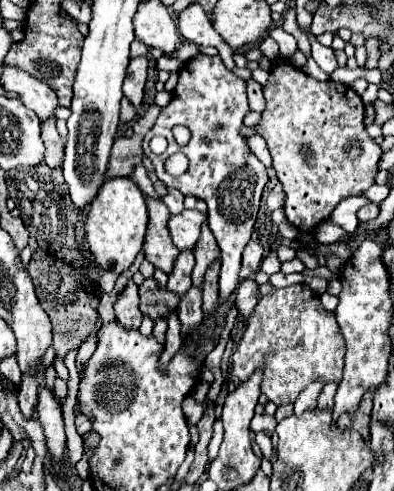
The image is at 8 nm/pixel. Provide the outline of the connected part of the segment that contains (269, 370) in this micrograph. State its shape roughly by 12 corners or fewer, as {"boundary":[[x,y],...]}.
{"boundary":[[304,283],[262,297],[232,375],[294,403],[338,383],[344,341]]}

